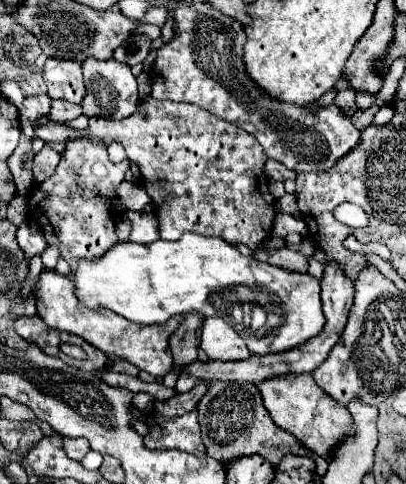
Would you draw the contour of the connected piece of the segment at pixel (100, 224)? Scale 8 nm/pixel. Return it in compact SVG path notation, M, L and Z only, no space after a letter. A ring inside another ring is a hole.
M87 138L65 142L67 150L51 178L35 186L29 198L29 212L43 226L47 244L57 246L61 258L65 258L75 270L79 258L95 258L105 254L115 242L115 226L121 212L115 212L113 200L117 198L115 188L125 180L129 160L113 164L107 156L105 146L95 146Z

